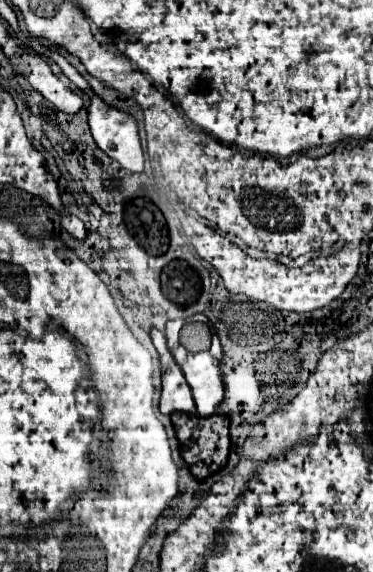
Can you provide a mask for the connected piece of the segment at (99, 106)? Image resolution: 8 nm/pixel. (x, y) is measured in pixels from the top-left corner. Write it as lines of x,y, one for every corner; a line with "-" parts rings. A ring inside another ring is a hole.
86,90
92,104
88,108
88,124
90,124
90,130
92,130
92,136
98,144
98,148
108,154
110,158
118,160
126,170
130,172
142,172
144,170
144,152
142,152
142,146
140,146
140,138
138,138
138,126
136,126
136,120
124,112
124,110
116,110
116,108
110,108
108,104
102,102
100,96
96,96
92,90

